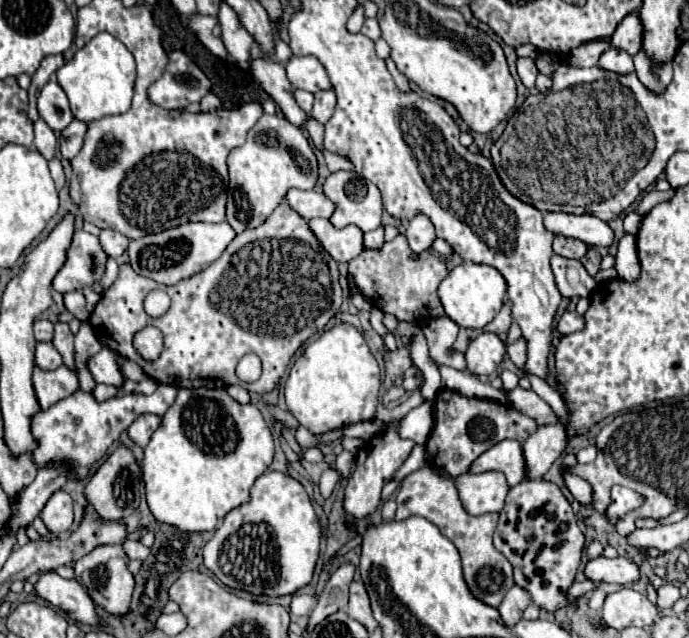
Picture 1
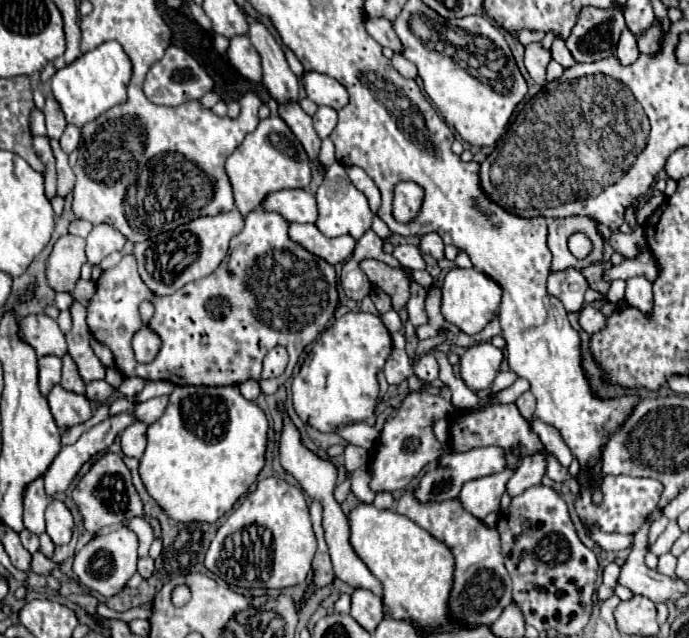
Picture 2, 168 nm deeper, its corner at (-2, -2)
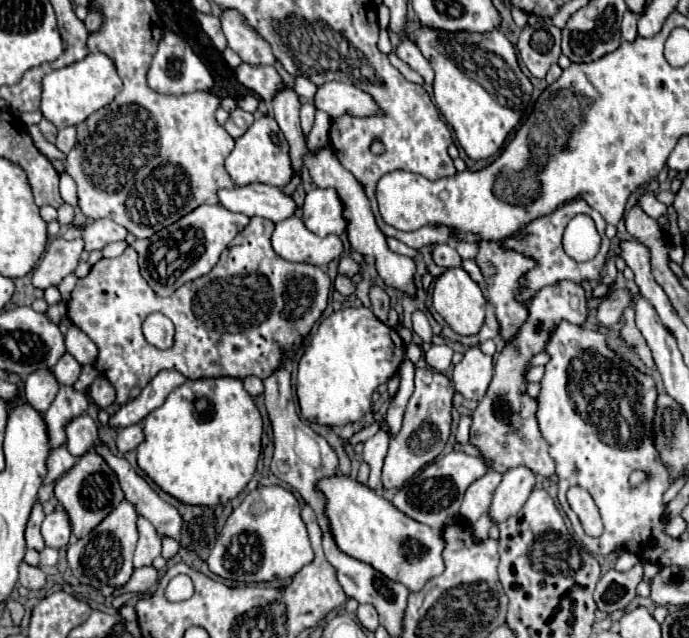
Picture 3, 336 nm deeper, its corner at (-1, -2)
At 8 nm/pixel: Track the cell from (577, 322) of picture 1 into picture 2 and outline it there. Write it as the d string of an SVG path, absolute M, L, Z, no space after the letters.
M585 307L581 311L579 323L581 323L581 327L587 333L597 333L597 331L601 331L607 325L607 317L599 309L595 309L595 307Z

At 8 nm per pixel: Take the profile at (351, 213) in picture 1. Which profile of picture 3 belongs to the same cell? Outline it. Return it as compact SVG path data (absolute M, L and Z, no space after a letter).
M312 189L306 195L304 207L304 225L324 237L324 235L344 235L348 229L348 219L344 219L344 203L340 203L340 195L332 189Z

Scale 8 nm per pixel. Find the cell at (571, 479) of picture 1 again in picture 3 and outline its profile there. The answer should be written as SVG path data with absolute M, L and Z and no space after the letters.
M560 281L552 287L540 289L532 303L528 321L522 325L516 339L506 343L500 357L494 365L494 377L488 387L488 397L484 397L472 413L472 427L470 427L470 445L474 445L484 457L492 459L492 469L498 473L506 473L512 467L526 465L536 475L550 477L554 475L554 459L548 453L548 443L540 435L536 423L536 399L526 395L524 371L526 363L534 353L540 353L550 339L554 327L566 319L574 325L582 325L588 317L586 309L586 293L580 283Z

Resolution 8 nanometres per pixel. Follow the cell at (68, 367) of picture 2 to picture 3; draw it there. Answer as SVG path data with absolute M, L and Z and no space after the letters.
M72 385L58 389L56 399L52 401L50 409L44 413L44 421L48 425L48 435L50 435L52 449L66 443L64 425L70 419L82 415L86 409L88 409L88 397L86 397L84 391L76 391Z

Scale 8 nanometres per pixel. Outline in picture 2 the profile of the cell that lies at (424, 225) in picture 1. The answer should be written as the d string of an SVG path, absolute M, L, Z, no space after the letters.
M429 233L429 235L423 235L421 237L421 245L419 249L431 257L435 257L437 261L445 259L445 245L443 245L443 239L437 235L437 233Z

